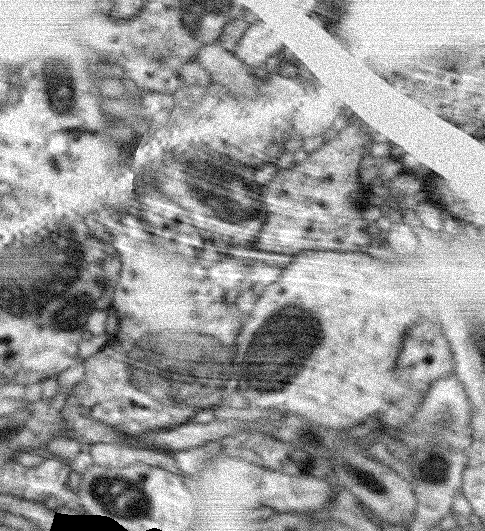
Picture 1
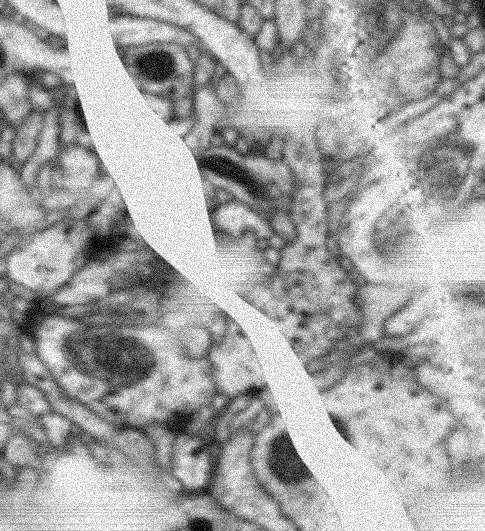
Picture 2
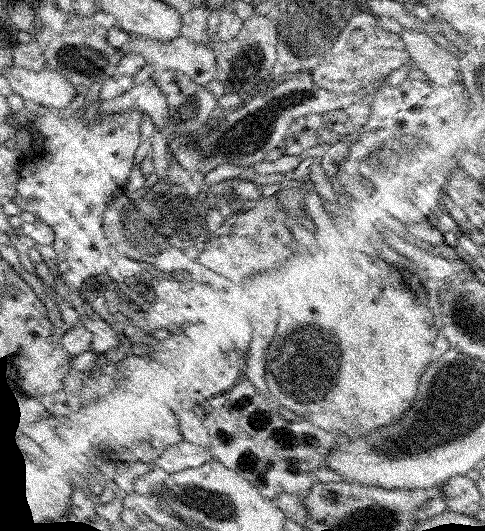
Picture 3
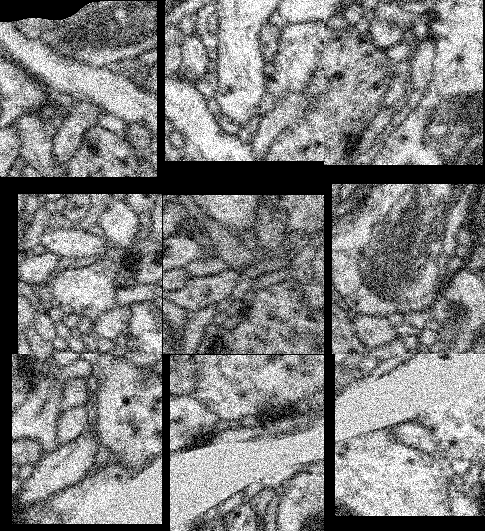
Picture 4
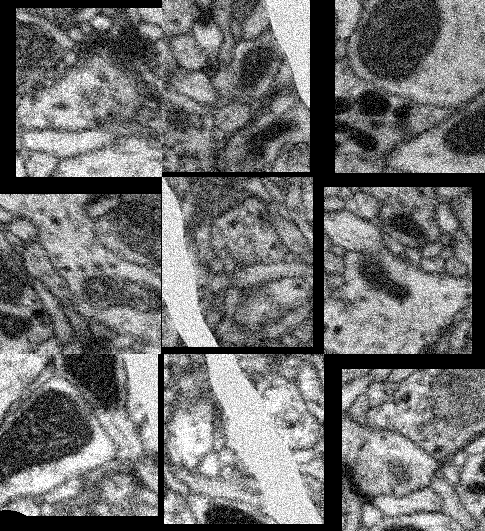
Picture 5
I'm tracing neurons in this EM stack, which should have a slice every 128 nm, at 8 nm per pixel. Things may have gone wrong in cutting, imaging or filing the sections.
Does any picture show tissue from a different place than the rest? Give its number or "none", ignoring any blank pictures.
none

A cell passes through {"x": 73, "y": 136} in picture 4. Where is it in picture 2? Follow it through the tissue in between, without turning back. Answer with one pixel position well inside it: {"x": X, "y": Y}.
{"x": 49, "y": 145}

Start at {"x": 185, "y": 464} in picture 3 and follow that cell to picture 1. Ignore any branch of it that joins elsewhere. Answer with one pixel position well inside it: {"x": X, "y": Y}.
{"x": 105, "y": 455}

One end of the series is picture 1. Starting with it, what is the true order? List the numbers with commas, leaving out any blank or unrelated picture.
1, 5, 3, 2, 4

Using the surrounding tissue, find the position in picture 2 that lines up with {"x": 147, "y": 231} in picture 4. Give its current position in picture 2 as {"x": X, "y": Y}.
{"x": 189, "y": 133}

